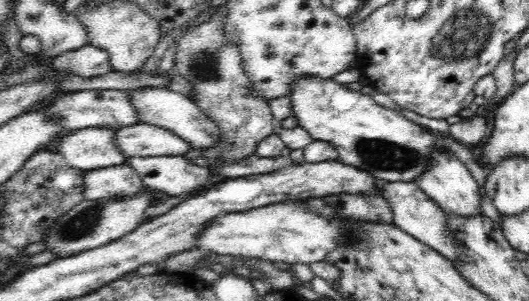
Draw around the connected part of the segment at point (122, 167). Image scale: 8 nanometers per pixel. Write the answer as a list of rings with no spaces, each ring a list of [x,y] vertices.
[[[124,162],[83,171],[84,198],[98,200],[125,197],[136,192],[143,180],[132,165]]]

